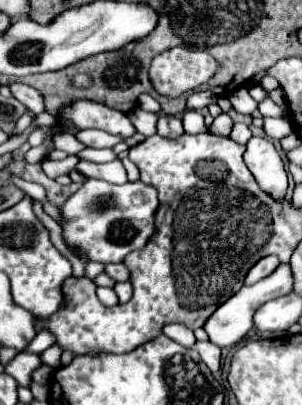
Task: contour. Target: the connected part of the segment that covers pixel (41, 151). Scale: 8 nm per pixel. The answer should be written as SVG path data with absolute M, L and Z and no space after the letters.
M47 145L33 147L33 149L29 149L29 151L27 151L25 159L27 159L27 163L39 163L39 161L43 161L43 159L45 159L47 151L49 151L49 147L47 147Z

